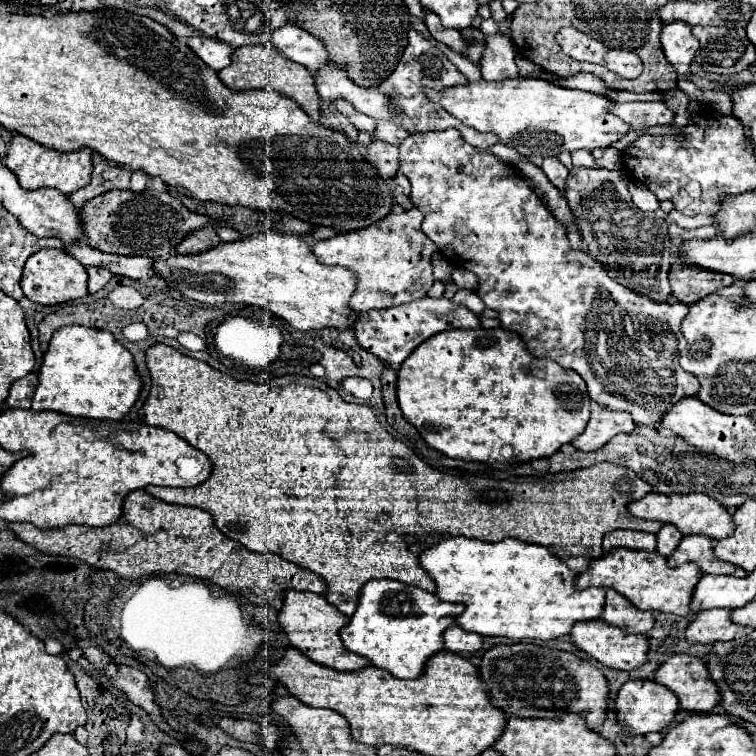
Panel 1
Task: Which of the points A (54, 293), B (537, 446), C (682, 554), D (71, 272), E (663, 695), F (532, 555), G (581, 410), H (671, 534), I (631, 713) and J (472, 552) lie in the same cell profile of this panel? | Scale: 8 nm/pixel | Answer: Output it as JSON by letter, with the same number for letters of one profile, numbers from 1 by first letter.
{"A":1,"B":2,"C":3,"D":1,"E":4,"F":5,"G":2,"H":6,"I":4,"J":5}

